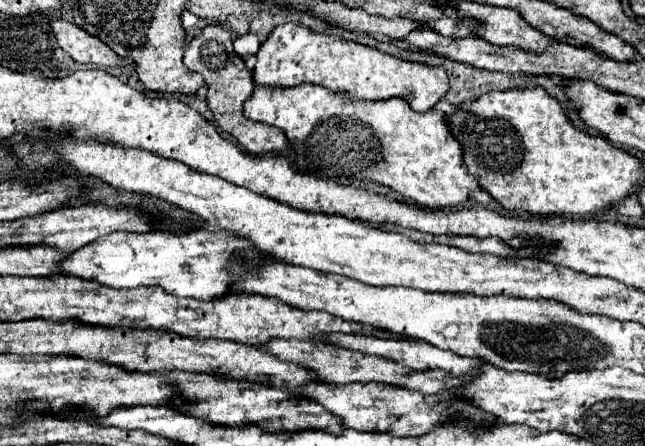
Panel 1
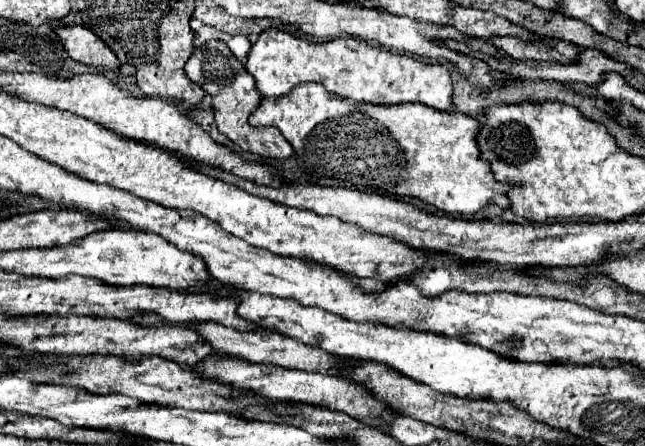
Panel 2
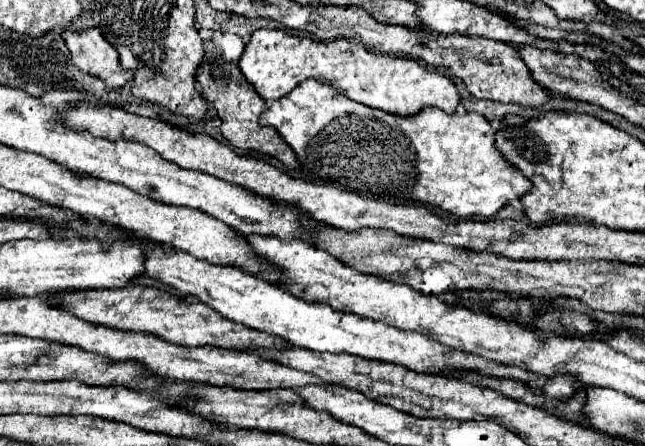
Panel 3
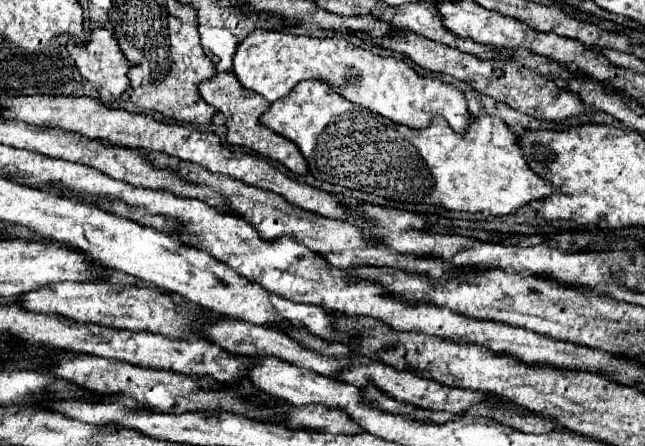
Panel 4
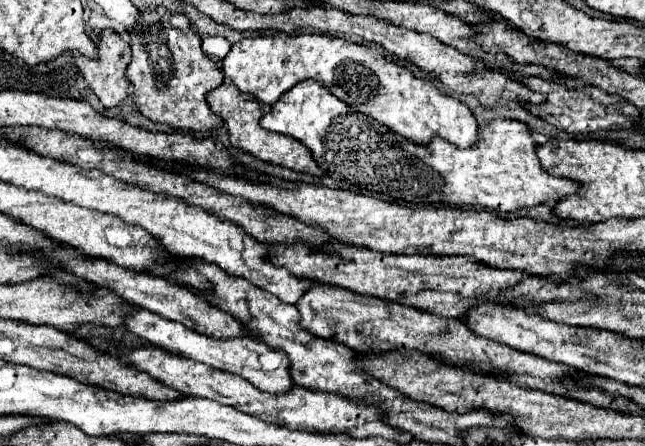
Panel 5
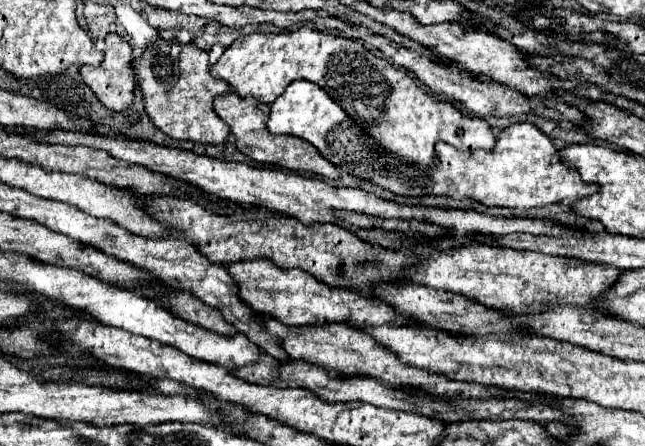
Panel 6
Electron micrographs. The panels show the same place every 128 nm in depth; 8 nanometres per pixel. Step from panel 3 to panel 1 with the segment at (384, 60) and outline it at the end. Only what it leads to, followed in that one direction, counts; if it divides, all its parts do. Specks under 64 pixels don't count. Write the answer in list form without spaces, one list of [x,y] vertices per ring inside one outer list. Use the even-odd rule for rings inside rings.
[[[282,24],[278,26],[268,40],[260,46],[260,52],[256,54],[256,68],[254,68],[254,82],[256,84],[268,84],[268,86],[298,86],[298,84],[318,84],[328,90],[340,90],[348,92],[356,98],[364,100],[386,100],[386,98],[402,98],[414,108],[416,112],[428,112],[434,108],[434,104],[444,98],[444,92],[448,90],[448,76],[444,68],[440,66],[426,66],[418,62],[404,62],[394,56],[382,54],[376,48],[362,46],[356,42],[346,42],[338,36],[328,36],[328,34],[314,34],[302,24]]]

